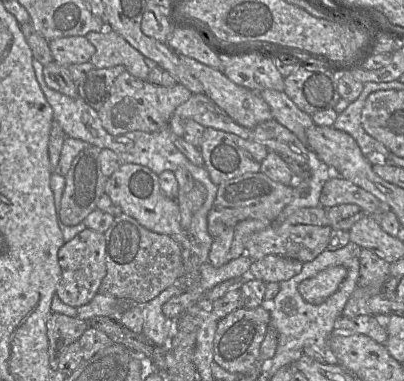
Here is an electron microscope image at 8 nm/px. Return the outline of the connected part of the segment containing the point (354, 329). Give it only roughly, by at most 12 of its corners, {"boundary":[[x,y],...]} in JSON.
{"boundary":[[371,313],[340,316],[332,334],[364,334],[380,344],[388,338]]}

